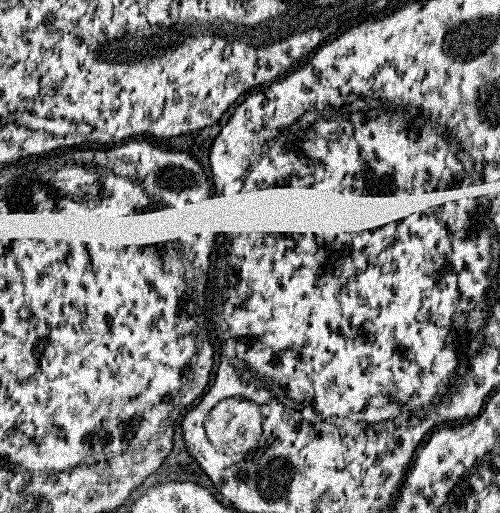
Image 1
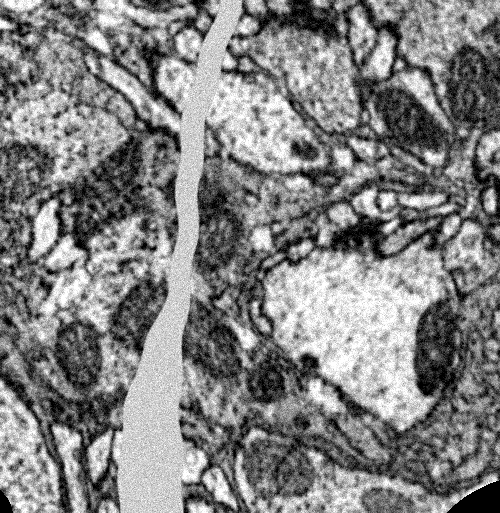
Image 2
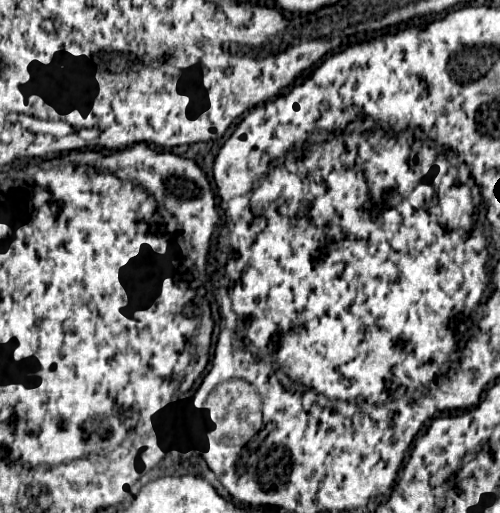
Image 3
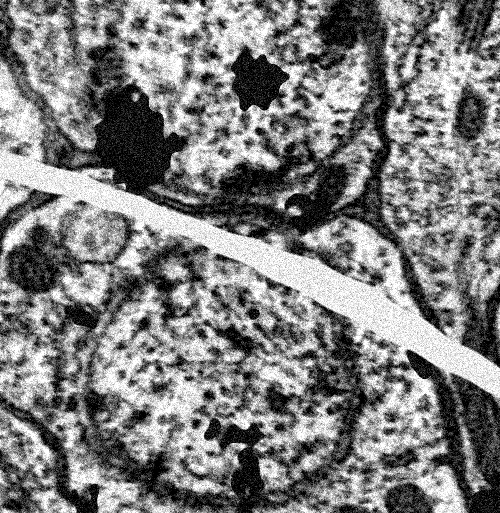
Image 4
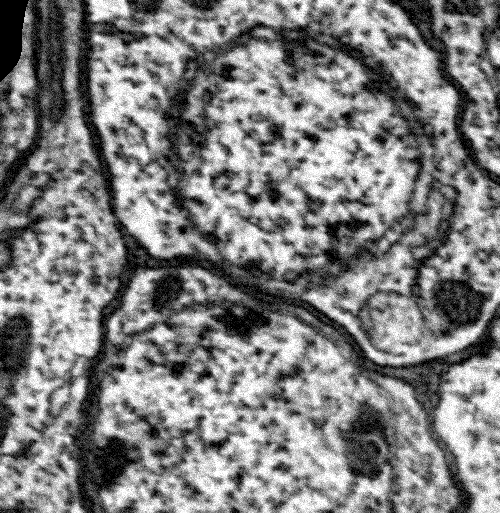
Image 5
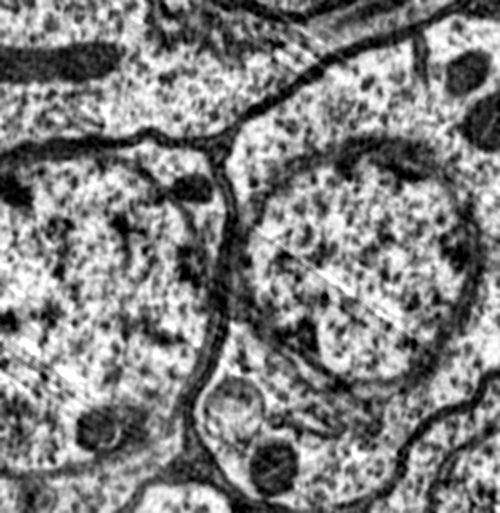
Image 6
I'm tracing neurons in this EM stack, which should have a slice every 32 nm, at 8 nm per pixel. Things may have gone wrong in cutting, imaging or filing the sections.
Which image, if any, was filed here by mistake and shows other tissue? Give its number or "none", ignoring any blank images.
2

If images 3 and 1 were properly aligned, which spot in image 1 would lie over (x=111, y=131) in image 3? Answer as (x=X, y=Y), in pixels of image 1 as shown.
(x=110, y=123)

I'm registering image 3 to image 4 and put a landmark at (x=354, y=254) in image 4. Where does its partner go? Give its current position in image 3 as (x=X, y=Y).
(x=254, y=159)

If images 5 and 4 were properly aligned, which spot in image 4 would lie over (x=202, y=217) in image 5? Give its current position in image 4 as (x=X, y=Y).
(x=299, y=300)

